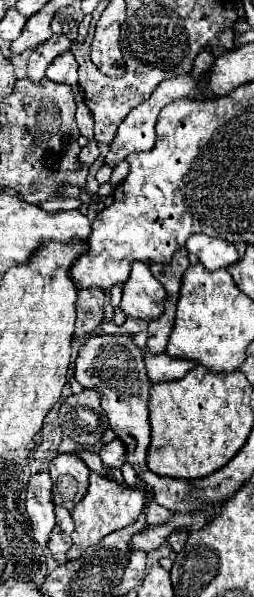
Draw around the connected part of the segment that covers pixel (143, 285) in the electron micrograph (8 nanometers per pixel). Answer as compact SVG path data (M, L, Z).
M135 261L127 283L123 285L121 309L127 317L151 321L163 313L167 301L165 287L153 277L151 269L143 261Z

